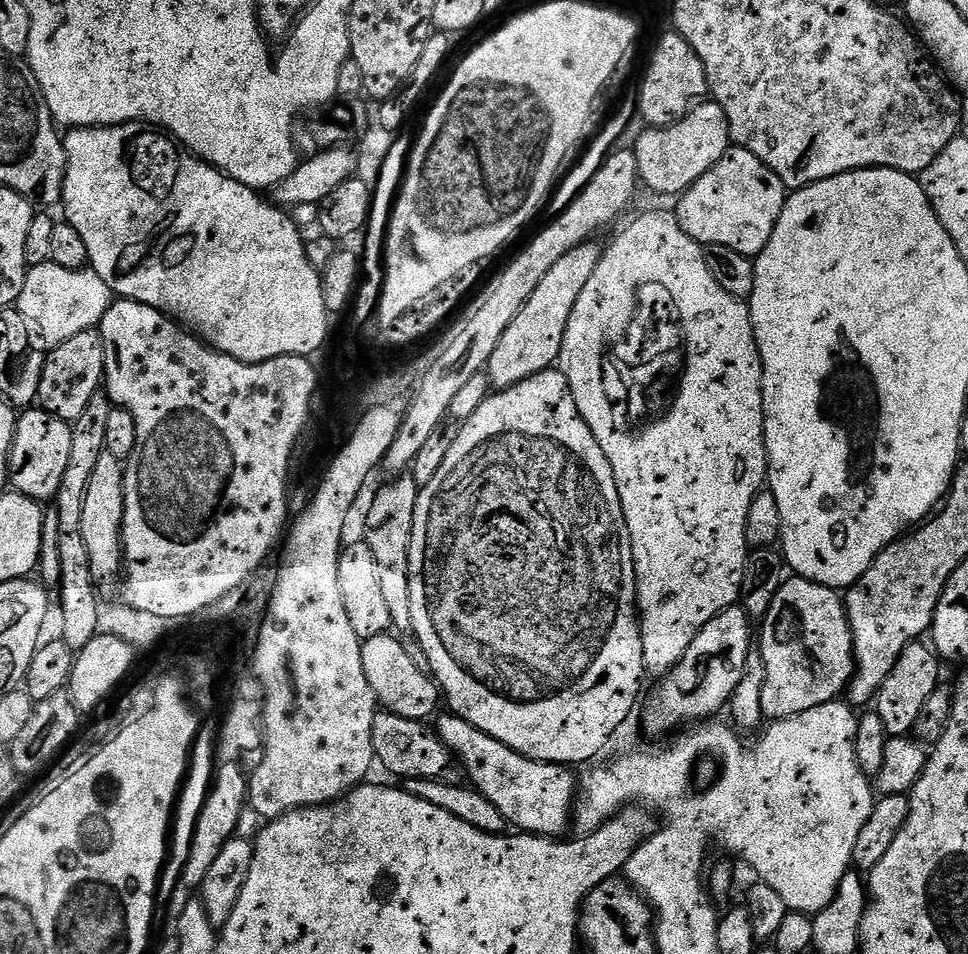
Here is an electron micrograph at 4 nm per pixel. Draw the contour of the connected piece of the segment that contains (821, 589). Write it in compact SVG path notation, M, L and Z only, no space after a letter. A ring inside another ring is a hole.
M785 579L784 584L778 590L778 594L774 594L774 602L768 613L764 615L762 627L764 629L758 632L762 662L766 666L766 682L762 686L762 710L769 721L791 720L793 716L803 712L815 712L818 706L829 704L831 700L840 700L847 693L848 686L852 682L852 676L856 673L856 655L852 649L852 628L848 625L848 610L841 593L837 589L815 584L813 580Z

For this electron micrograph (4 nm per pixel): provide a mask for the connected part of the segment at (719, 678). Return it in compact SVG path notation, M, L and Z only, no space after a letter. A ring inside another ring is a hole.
M733 606L719 612L713 620L706 622L706 626L700 628L700 633L684 657L662 677L656 693L648 700L644 728L650 735L660 736L663 732L672 734L685 726L707 721L717 715L716 711L723 704L725 707L731 701L738 682L742 682L744 677L748 651L754 642L754 632L744 628L744 620L746 613L743 607Z

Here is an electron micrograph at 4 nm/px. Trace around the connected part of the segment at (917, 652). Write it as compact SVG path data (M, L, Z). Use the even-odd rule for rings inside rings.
M913 642L902 650L898 662L894 662L894 670L890 670L886 682L882 682L874 701L874 710L878 718L882 718L882 726L886 726L889 737L908 736L911 733L914 722L918 722L918 714L922 714L922 706L926 706L926 698L941 687L940 667L940 657L927 643Z

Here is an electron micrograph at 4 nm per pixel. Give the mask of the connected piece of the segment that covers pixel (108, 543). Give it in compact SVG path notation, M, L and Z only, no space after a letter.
M104 452L90 477L90 486L86 490L86 506L82 506L82 539L90 554L90 570L98 582L112 580L122 572L122 545L120 543L120 525L124 523L124 470L125 465L114 454Z

